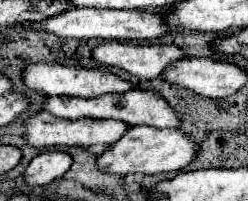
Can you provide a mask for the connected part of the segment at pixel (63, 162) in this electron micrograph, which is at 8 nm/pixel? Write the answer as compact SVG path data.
M46 151L34 157L26 171L24 171L24 183L34 185L48 185L54 179L62 177L72 165L72 157L64 151Z

